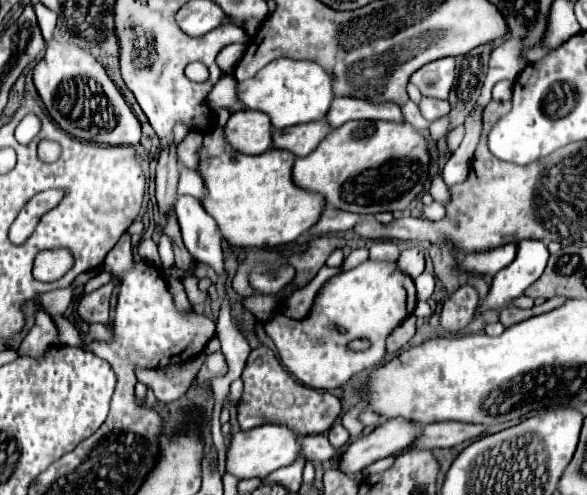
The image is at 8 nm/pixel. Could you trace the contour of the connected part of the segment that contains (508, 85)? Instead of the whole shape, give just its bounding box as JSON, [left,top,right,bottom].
[492,81,513,101]

